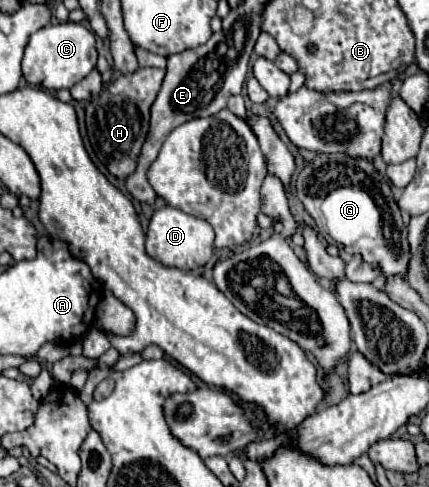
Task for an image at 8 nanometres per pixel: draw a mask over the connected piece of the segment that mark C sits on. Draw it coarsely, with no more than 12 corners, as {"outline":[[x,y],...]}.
{"outline":[[67,21],[29,37],[23,77],[71,89],[97,63],[93,31]]}

